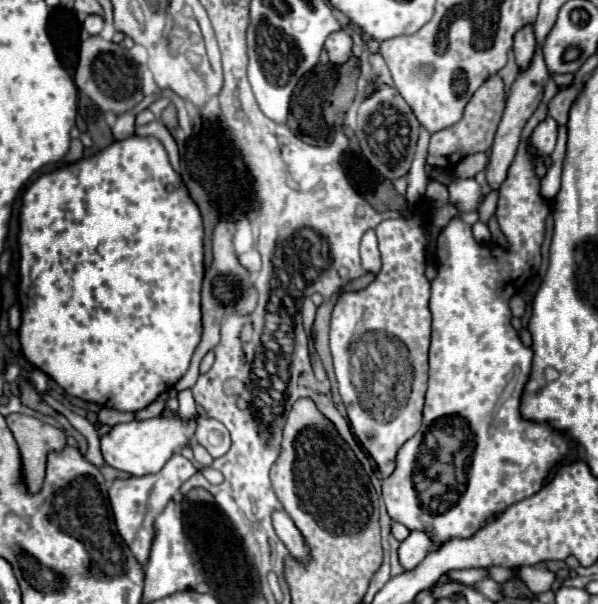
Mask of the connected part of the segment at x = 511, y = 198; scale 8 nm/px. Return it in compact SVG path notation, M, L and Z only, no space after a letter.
M540 104L536 108L536 112L532 114L532 118L526 122L524 126L524 132L522 132L522 142L520 142L520 148L518 148L518 154L508 170L508 178L504 180L504 184L500 186L500 196L498 196L498 210L496 210L496 218L500 220L500 228L502 232L506 234L508 242L510 242L510 252L500 248L498 244L480 244L476 242L474 234L472 234L472 228L470 224L466 224L462 218L452 218L448 222L448 226L440 232L438 236L438 276L432 280L432 298L430 298L430 312L432 312L432 344L430 344L430 378L428 378L428 390L426 390L426 404L424 404L424 418L422 418L422 426L420 430L398 450L398 456L396 456L396 470L390 478L384 480L382 484L382 498L386 502L386 508L388 508L388 514L394 522L402 522L406 528L410 530L424 530L434 542L446 542L450 538L464 538L464 536L472 536L474 532L478 532L492 514L500 512L500 510L506 510L508 506L524 500L524 498L530 498L532 494L536 494L542 486L544 486L544 480L548 478L550 470L554 466L558 466L562 462L562 458L566 456L568 452L568 438L556 430L552 430L550 426L546 424L534 424L534 422L528 422L524 424L520 412L518 412L518 406L520 406L520 394L522 394L522 388L528 380L528 372L530 372L530 362L532 362L532 350L522 346L516 330L512 328L510 320L512 320L512 312L508 308L508 300L510 296L518 290L518 286L522 286L522 282L526 278L530 278L532 274L536 274L536 270L540 268L540 246L542 246L542 240L544 240L544 222L546 222L546 216L550 212L550 204L548 200L540 194L540 180L534 176L534 170L532 170L532 160L530 156L526 154L524 146L526 146L526 140L528 136L532 134L532 130L548 116L548 106L546 104Z

